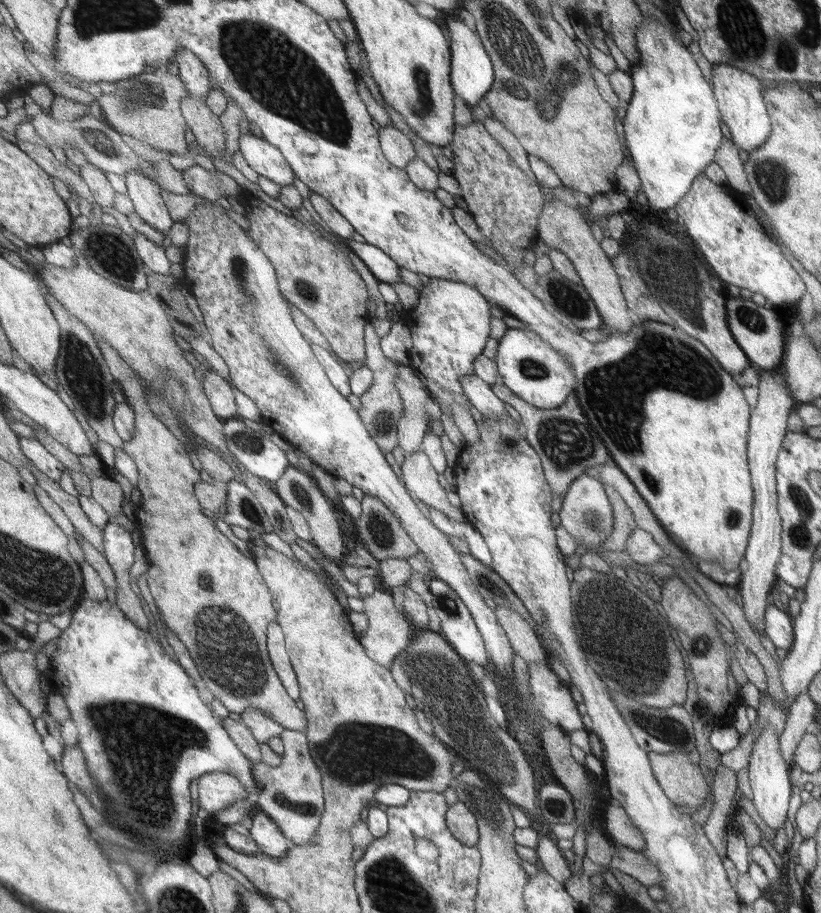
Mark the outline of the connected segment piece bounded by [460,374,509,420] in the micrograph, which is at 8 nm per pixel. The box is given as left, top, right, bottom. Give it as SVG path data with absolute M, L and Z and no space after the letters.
M477 374L465 375L460 378L461 384L464 387L465 395L469 396L469 400L482 416L495 416L501 418L509 417L505 410L505 402L499 399L492 391L492 387L488 382L485 382Z

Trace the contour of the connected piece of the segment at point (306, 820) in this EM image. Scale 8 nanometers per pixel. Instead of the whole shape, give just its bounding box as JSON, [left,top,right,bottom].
[254,729,326,845]

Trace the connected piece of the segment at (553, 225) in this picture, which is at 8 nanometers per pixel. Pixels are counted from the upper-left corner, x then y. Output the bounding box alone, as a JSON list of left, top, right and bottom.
[538,200,636,331]

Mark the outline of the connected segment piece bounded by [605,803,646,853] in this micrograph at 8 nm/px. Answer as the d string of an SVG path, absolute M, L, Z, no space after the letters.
M616 803L610 804L605 810L605 830L607 830L605 834L611 841L635 852L642 852L646 845L641 831Z

